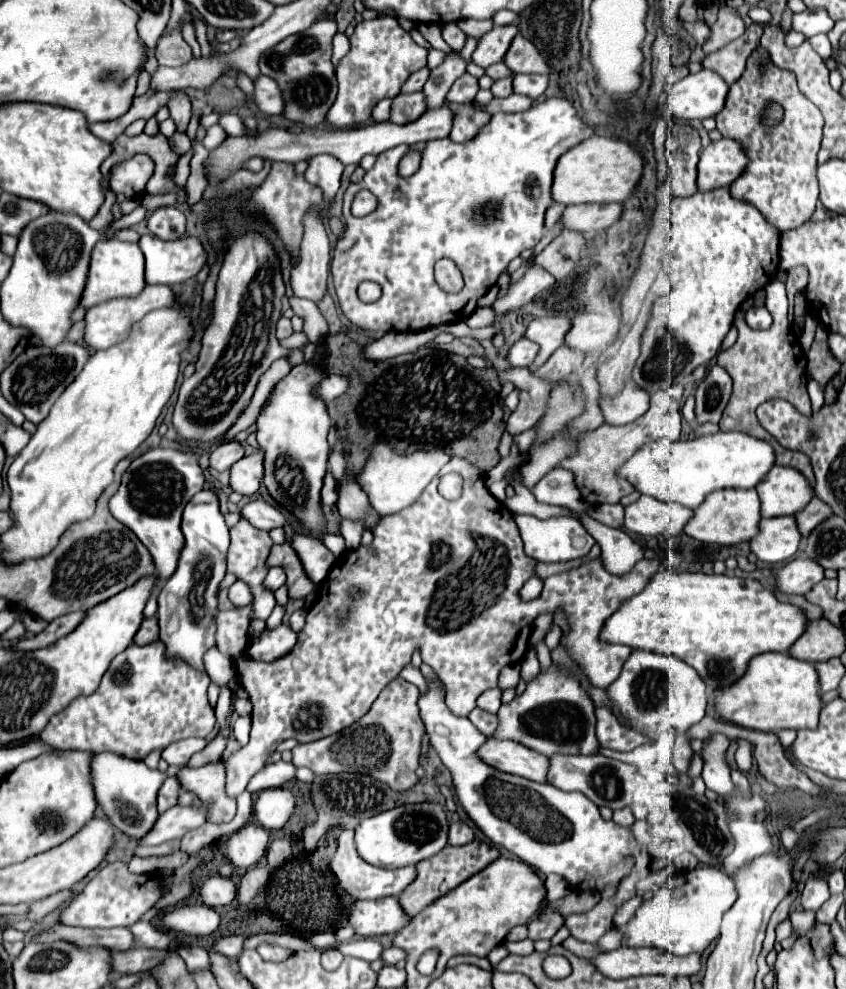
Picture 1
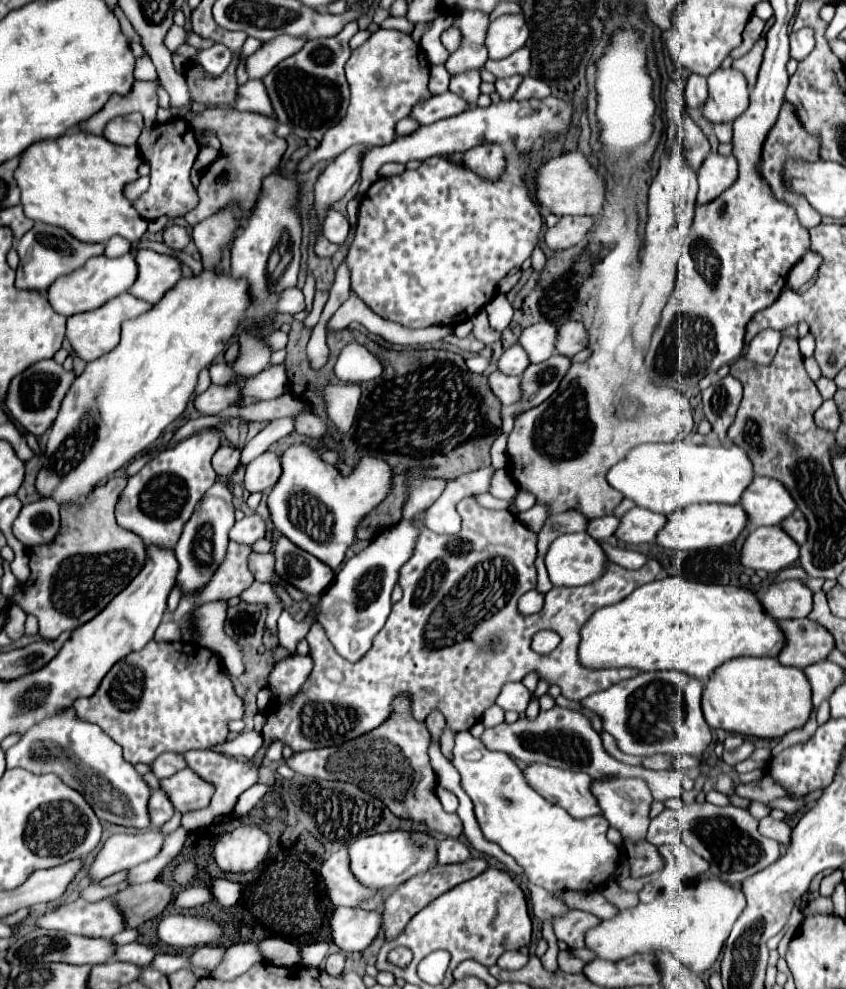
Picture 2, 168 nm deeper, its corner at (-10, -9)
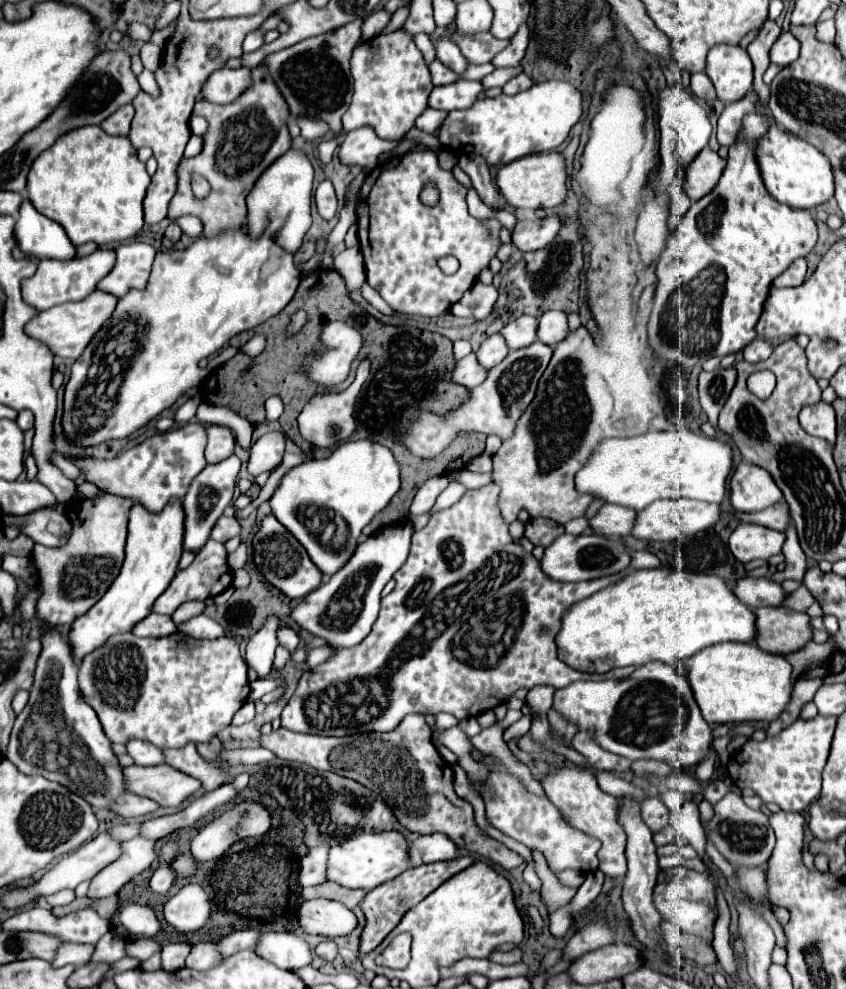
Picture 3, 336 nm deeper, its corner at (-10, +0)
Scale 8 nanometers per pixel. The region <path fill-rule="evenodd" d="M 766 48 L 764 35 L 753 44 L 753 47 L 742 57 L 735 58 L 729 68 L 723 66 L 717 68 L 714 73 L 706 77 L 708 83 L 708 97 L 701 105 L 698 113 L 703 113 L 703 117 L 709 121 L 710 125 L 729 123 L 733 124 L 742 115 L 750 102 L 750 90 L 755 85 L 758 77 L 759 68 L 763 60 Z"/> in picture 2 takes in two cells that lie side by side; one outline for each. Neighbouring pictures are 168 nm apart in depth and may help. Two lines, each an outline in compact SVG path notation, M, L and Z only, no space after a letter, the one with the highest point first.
M764 35L753 44L753 47L742 57L735 58L732 62L732 68L743 73L747 80L748 88L753 88L758 77L759 68L763 60L766 48L766 39Z
M732 67L717 68L706 77L708 97L698 113L709 121L710 125L733 124L742 115L750 102L750 88L743 73Z

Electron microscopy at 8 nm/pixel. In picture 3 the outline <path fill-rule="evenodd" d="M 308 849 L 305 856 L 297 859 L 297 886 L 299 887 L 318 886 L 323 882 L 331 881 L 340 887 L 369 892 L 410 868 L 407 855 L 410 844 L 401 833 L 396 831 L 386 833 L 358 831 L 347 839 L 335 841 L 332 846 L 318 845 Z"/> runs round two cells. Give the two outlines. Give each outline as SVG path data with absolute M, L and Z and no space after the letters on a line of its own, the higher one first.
M358 831L347 839L337 840L330 846L326 866L326 881L335 882L340 887L360 889L366 892L388 882L410 868L407 851L410 844L396 831L386 833L364 833Z
M318 845L308 849L305 856L297 859L297 886L299 887L318 886L326 882L326 866L330 846Z

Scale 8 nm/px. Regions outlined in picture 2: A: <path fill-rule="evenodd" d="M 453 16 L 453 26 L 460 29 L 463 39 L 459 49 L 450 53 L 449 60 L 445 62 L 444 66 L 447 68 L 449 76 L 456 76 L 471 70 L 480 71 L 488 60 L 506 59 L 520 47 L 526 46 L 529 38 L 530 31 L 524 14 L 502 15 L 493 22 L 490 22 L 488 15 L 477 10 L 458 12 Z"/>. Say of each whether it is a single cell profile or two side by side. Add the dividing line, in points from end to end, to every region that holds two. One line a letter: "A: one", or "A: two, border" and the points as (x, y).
A: two, border (490, 22), (484, 38), (488, 59)

